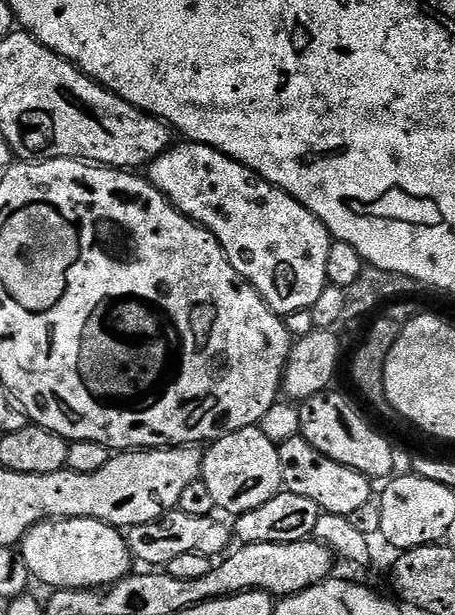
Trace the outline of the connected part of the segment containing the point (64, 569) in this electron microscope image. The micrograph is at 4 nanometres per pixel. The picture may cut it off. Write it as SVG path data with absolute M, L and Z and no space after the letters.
M64 517L61 521L39 521L24 537L22 552L33 578L44 585L60 589L103 589L128 576L134 569L134 558L128 549L127 536L117 526L89 517Z

